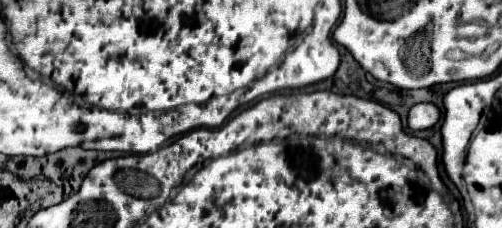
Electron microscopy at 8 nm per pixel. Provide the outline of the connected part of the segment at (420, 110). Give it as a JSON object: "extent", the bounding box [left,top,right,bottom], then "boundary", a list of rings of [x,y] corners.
{"extent":[407,104,439,130],"boundary":[[[415,104],[409,110],[407,124],[411,130],[427,130],[439,120],[439,108],[435,104]]]}

